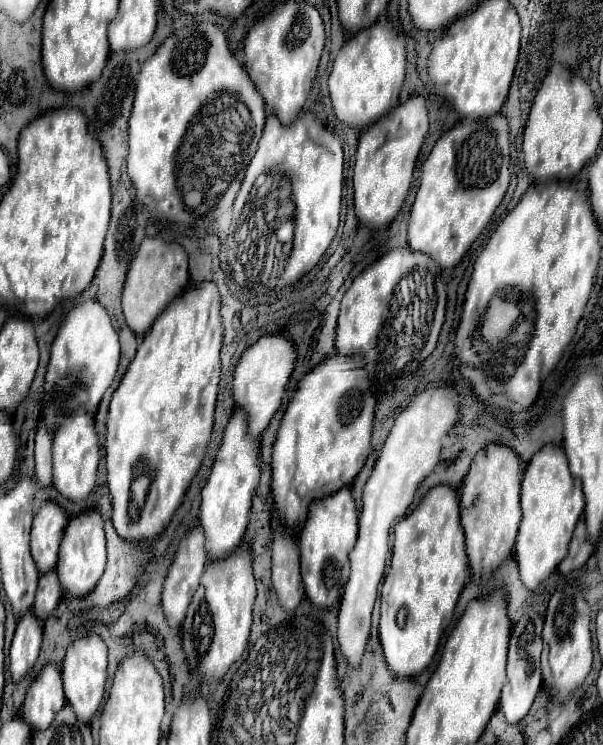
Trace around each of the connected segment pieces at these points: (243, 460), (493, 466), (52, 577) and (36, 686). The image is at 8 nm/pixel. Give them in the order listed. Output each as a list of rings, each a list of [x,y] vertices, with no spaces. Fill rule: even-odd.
[[[236,409],[232,419],[224,429],[224,439],[218,449],[216,461],[212,465],[212,473],[202,489],[202,505],[200,505],[200,525],[206,533],[206,549],[212,559],[222,559],[230,555],[236,547],[240,547],[252,497],[260,479],[260,443],[248,433],[248,415],[242,409]]]
[[[490,443],[478,451],[470,465],[460,497],[460,515],[466,535],[468,563],[476,579],[488,577],[512,553],[520,525],[520,481],[520,457],[506,445]]]
[[[52,569],[52,571],[44,573],[44,575],[40,575],[36,601],[34,601],[34,615],[40,621],[44,621],[54,611],[54,607],[60,601],[60,597],[62,597],[62,587],[60,587],[56,571]]]
[[[52,663],[44,665],[36,675],[34,683],[26,691],[26,699],[22,705],[22,717],[34,729],[46,729],[54,715],[66,705],[66,697],[62,691],[60,669]]]

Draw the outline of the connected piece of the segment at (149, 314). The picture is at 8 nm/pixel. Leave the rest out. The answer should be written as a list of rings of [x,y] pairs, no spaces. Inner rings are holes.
[[[146,237],[140,243],[128,267],[122,289],[122,313],[126,317],[128,327],[134,333],[144,335],[154,323],[154,319],[164,311],[166,303],[170,303],[174,295],[180,295],[186,285],[188,285],[188,257],[184,249],[180,245],[178,247],[168,245],[164,239],[158,237]]]

